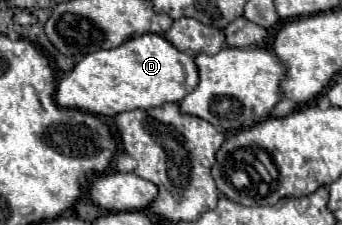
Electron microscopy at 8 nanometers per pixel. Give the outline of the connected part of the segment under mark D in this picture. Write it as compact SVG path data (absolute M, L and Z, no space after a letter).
M145 33L129 39L121 47L101 49L85 55L69 75L65 75L55 91L61 107L75 107L95 115L119 115L133 109L151 109L165 103L179 103L195 91L199 83L199 67L195 55L175 49L163 35Z

